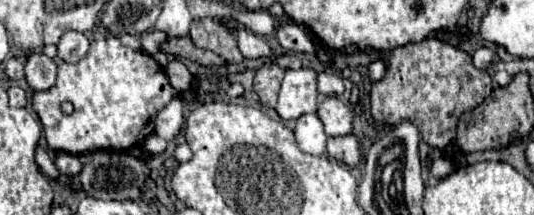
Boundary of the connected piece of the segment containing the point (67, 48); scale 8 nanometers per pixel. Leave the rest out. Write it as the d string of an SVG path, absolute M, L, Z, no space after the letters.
M65 31L57 45L57 55L67 63L81 61L89 51L89 39L79 31Z

